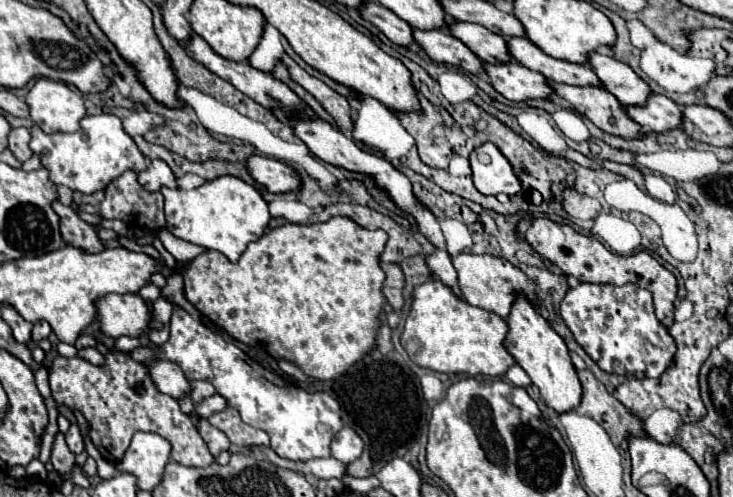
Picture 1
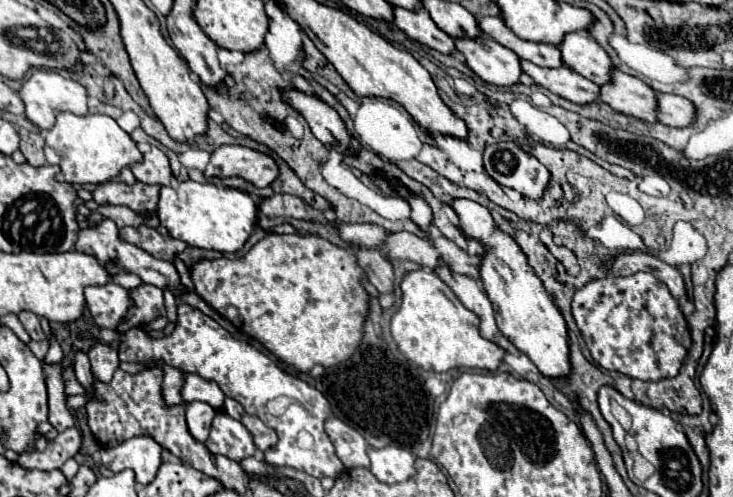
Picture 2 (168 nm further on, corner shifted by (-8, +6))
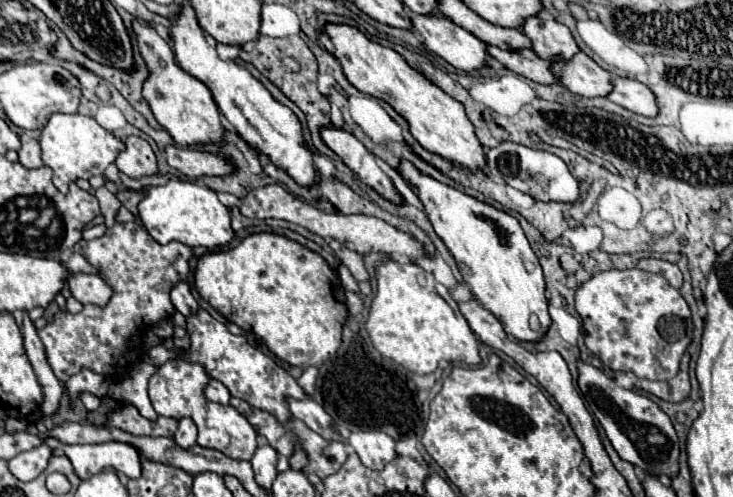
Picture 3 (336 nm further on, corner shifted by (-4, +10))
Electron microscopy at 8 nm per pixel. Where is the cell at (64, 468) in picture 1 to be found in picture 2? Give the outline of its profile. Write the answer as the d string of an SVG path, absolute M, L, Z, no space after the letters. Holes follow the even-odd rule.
M42 363L46 373L46 387L48 387L48 421L54 425L56 431L66 431L74 425L74 415L66 405L64 393L64 379L62 379L62 363Z

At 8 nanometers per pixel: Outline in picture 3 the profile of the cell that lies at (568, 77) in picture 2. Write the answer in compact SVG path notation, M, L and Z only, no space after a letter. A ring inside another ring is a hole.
M488 47L488 53L498 59L500 63L504 63L510 71L514 71L516 75L522 75L530 81L542 83L542 85L554 85L558 81L554 81L554 73L550 73L550 63L546 59L540 59L534 51L530 49L522 49L522 51L504 51L498 47Z

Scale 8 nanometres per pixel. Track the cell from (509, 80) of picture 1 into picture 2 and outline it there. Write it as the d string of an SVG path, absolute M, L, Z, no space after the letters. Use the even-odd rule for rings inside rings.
M480 35L474 39L458 37L454 39L456 51L464 55L466 65L476 77L492 85L514 85L522 73L516 53L498 45L494 39Z

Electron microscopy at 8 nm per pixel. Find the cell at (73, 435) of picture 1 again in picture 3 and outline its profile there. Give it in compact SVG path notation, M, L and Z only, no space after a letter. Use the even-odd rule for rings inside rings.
M38 445L30 451L20 453L18 457L8 461L8 467L12 471L12 475L20 481L32 481L36 479L48 465L48 459L52 457L52 449L48 445Z

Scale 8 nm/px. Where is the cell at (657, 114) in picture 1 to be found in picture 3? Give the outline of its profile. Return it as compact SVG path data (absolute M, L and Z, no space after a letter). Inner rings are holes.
M576 53L570 61L552 65L560 77L560 85L582 97L606 97L610 93L612 73L602 69L594 59L584 53Z

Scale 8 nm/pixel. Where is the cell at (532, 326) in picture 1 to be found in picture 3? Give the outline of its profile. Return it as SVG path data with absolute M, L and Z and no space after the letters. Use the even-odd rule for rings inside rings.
M408 161L400 163L400 175L418 189L418 199L424 205L430 223L454 255L472 295L500 319L506 333L516 341L542 341L548 327L552 325L548 299L544 295L544 277L538 257L534 255L518 219L458 189L438 183L428 175L422 175ZM530 315L536 315L540 319L540 333L530 329Z

